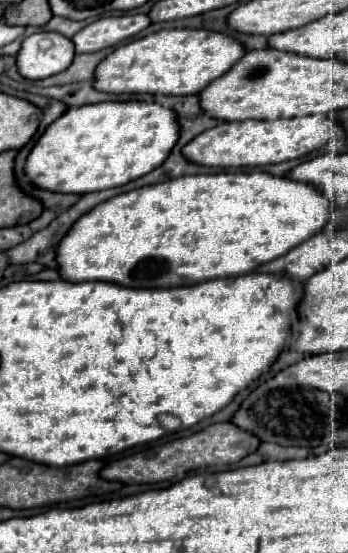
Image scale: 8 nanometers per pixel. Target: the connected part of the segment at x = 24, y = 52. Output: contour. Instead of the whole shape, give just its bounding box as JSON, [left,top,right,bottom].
[17,33,75,81]

